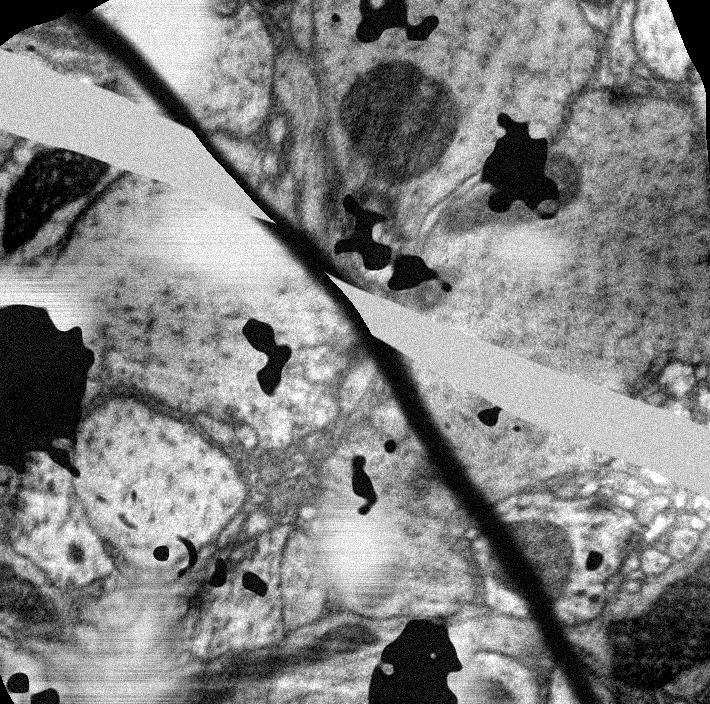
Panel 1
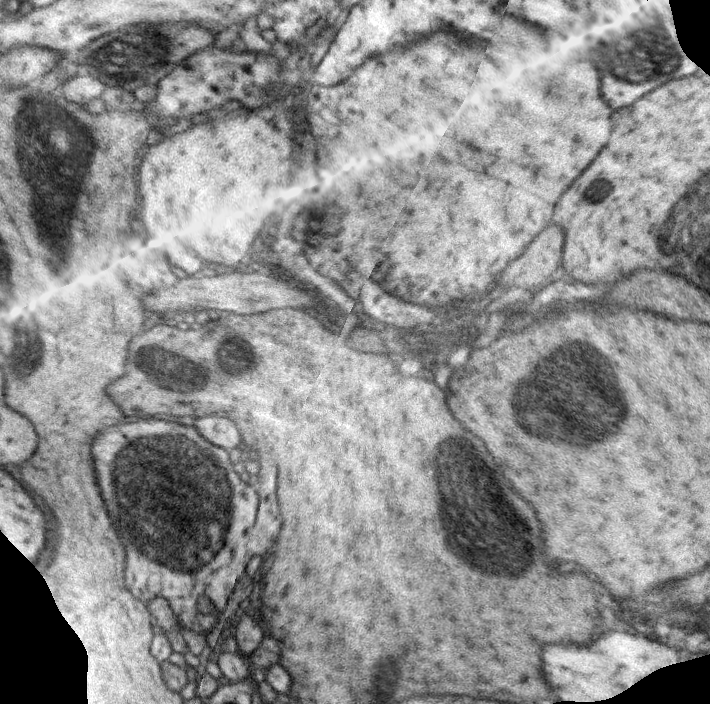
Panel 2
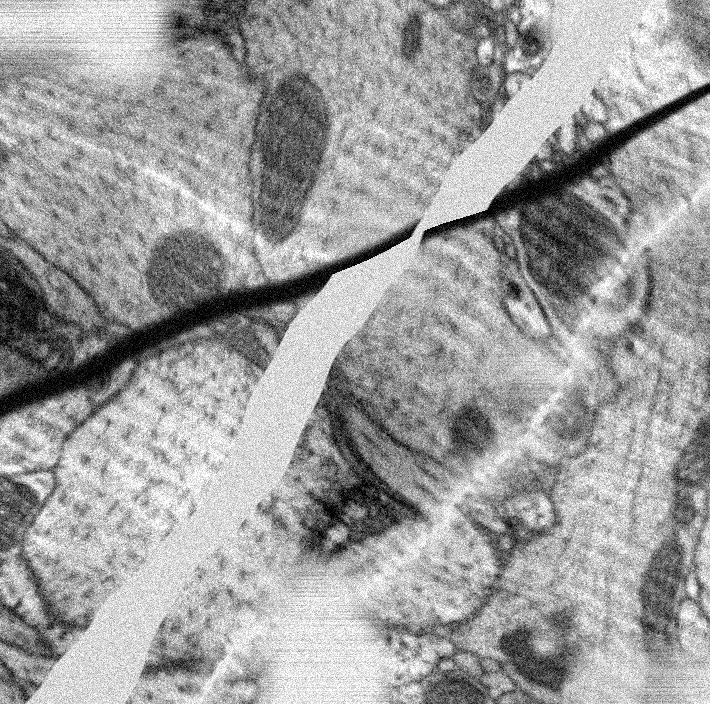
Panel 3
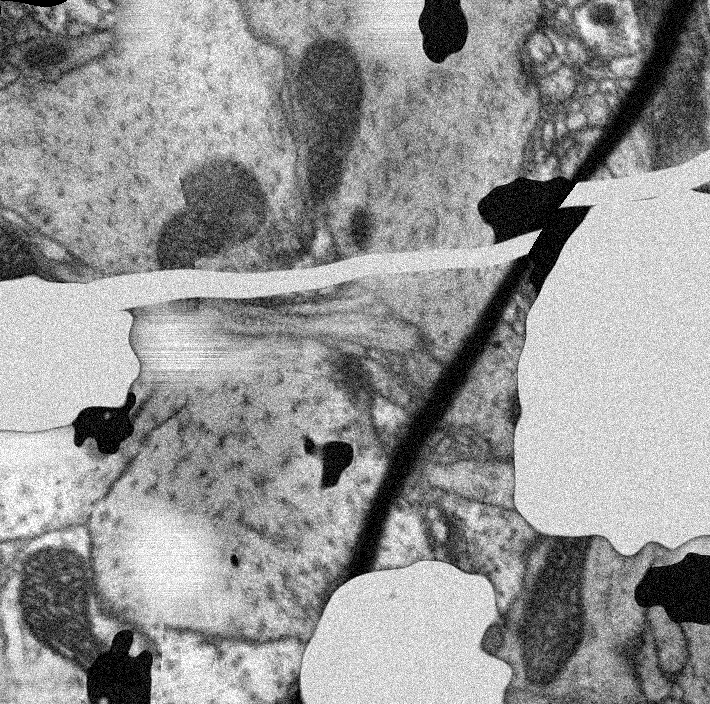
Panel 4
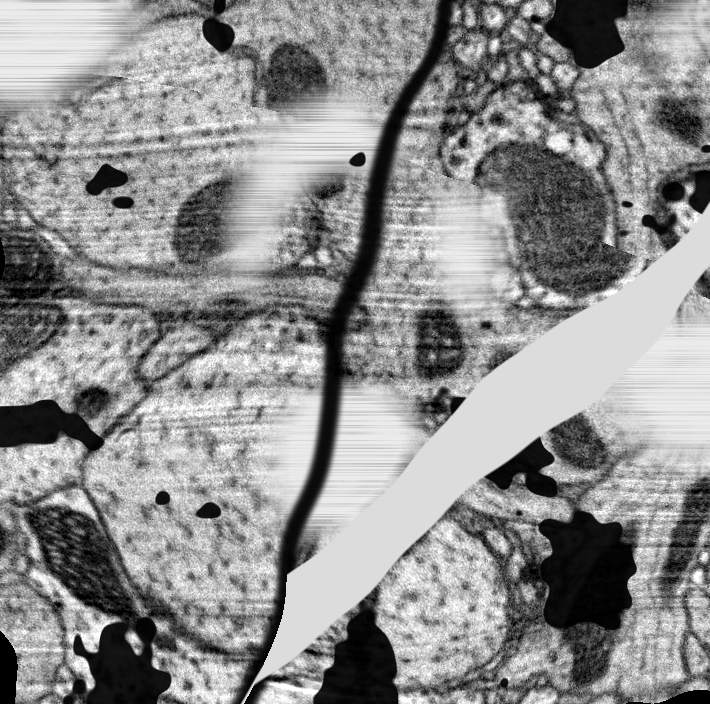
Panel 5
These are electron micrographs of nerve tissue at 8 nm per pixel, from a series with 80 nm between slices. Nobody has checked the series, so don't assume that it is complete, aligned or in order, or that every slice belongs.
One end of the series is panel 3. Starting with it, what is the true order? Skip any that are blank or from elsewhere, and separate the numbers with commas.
3, 2, 5, 4, 1

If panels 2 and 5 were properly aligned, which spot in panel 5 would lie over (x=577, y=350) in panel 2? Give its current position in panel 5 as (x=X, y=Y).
(x=194, y=254)

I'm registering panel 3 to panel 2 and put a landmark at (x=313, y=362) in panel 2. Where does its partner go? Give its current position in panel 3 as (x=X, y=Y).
(x=392, y=356)

